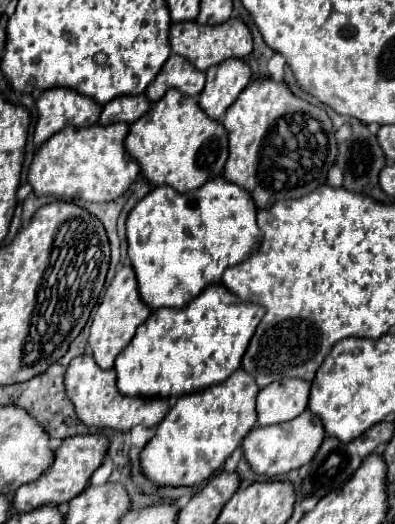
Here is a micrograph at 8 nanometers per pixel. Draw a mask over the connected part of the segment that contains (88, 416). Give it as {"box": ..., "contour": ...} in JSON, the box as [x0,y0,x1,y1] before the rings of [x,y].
{"box":[66,355,170,431],"contour":[[[80,355],[72,359],[66,371],[66,393],[76,407],[76,415],[88,427],[108,427],[118,431],[130,431],[136,425],[154,427],[166,415],[170,399],[144,399],[144,397],[126,397],[116,387],[116,371],[100,369],[92,355]]]}

